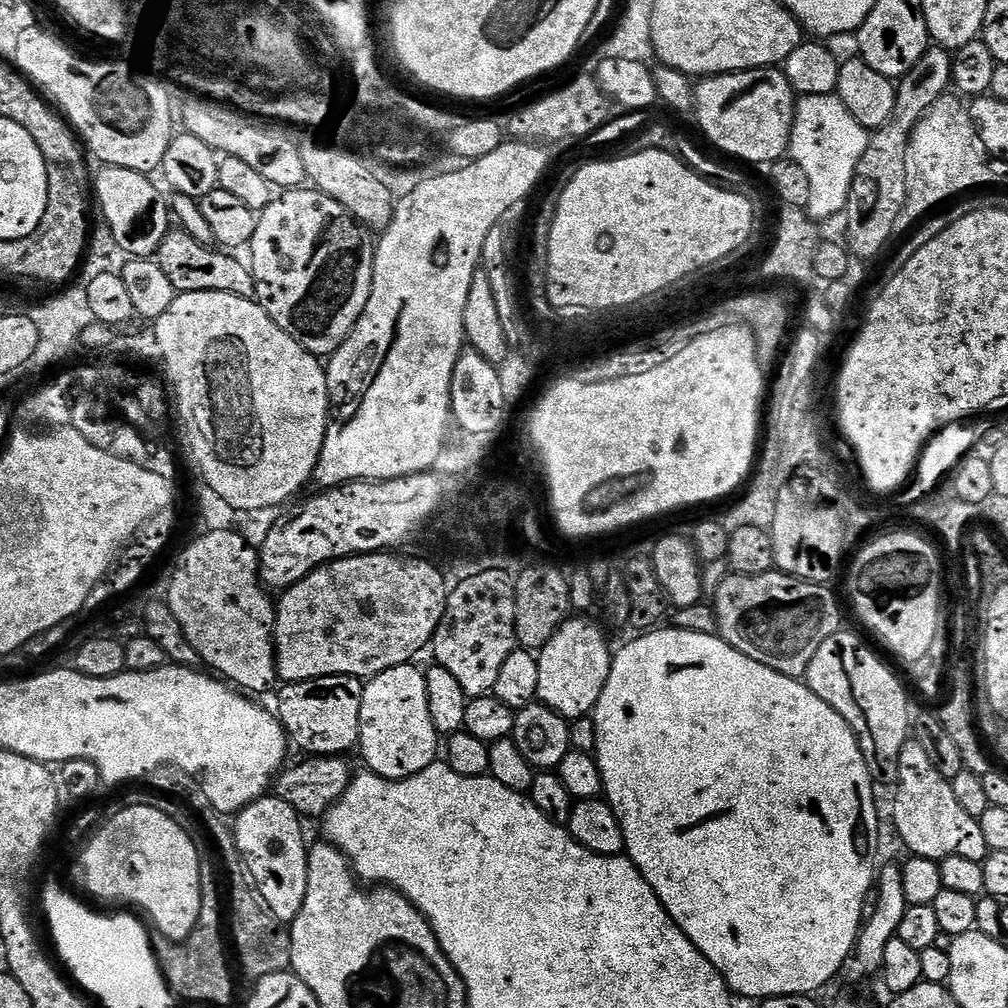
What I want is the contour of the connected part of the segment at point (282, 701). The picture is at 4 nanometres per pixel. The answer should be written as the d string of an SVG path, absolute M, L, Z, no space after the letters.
M323 676L313 680L303 680L293 684L285 683L280 697L276 700L275 715L288 733L288 739L312 756L344 756L360 743L360 723L362 722L362 694L365 681L359 676Z

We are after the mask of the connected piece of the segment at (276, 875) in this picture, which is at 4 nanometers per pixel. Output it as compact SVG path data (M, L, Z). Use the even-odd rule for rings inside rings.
M275 794L259 796L257 800L241 808L234 816L238 850L258 886L258 890L262 890L262 898L266 898L266 906L270 906L270 910L274 910L274 918L285 922L295 920L298 910L302 910L302 902L306 902L309 845L304 844L304 828L300 823L302 823L302 817L294 810L294 806L290 806L290 802L286 802Z

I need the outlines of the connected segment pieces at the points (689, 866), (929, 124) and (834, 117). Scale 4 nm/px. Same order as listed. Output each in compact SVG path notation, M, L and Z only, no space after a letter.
M660 626L655 630L648 630L637 635L640 636L637 640L630 641L621 652L617 651L613 655L610 678L606 678L602 698L598 698L594 713L596 733L598 734L594 755L602 774L603 795L606 797L609 807L617 816L621 832L624 835L624 852L628 859L634 862L634 866L642 874L642 878L646 878L646 882L650 882L654 894L658 894L662 906L668 911L670 918L674 918L674 922L680 927L682 934L686 934L686 938L690 938L690 942L694 942L694 946L698 946L698 950L702 950L702 954L720 971L722 978L728 983L729 989L737 997L749 996L752 1000L763 1002L771 1000L774 996L812 996L816 994L819 988L826 987L839 972L842 972L842 969L853 955L856 947L856 937L860 935L862 921L865 919L862 914L862 902L866 902L866 894L873 891L878 875L876 847L880 844L880 816L876 813L875 790L877 791L877 789L874 787L872 775L868 772L864 755L860 749L860 743L857 742L856 736L850 730L848 723L829 704L822 702L822 698L818 698L818 694L814 694L808 688L807 683L778 674L774 670L770 670L770 666L762 666L762 662L754 662L754 658L746 658L746 654L734 650L734 646L730 646L724 640L721 640L719 635L711 632L691 632L675 626L664 627Z
M956 94L940 96L938 102L934 102L934 106L930 106L930 110L926 110L926 114L917 122L916 129L912 131L912 141L908 143L908 197L898 218L894 218L894 233L907 233L913 225L923 221L929 213L939 209L945 202L951 201L961 194L971 193L968 192L971 188L998 183L1004 176L1004 168L1003 163L994 162L993 157L989 156L986 146L980 141L980 136L972 124L969 105Z
M806 96L797 103L792 123L790 158L802 166L810 182L810 202L807 213L811 220L823 222L848 207L850 186L862 154L866 154L869 129L856 121L854 114L842 106L839 96Z

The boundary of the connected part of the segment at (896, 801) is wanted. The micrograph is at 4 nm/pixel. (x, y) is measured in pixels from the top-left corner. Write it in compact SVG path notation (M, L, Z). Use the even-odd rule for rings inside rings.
M911 738L902 746L902 754L898 754L894 791L896 797L892 800L892 824L911 855L937 862L957 856L983 864L989 850L979 819L966 814L954 794L952 782L934 770L934 762L930 762L926 749Z

